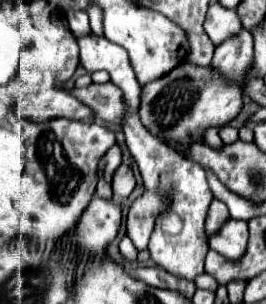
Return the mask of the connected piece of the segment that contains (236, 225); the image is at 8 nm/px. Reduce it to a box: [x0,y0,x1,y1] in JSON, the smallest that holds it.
[208,220,248,262]

